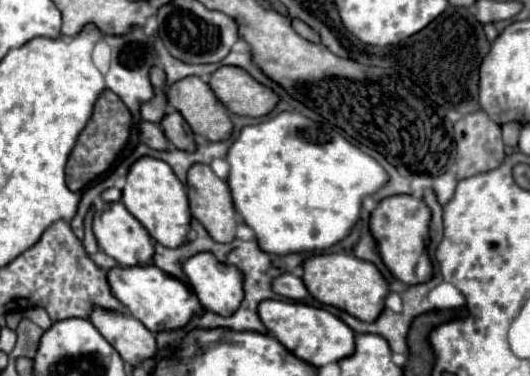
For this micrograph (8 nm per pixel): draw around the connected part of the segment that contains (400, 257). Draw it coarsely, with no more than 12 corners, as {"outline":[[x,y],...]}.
{"outline":[[406,194],[380,200],[370,234],[408,286],[432,276],[430,208]]}

